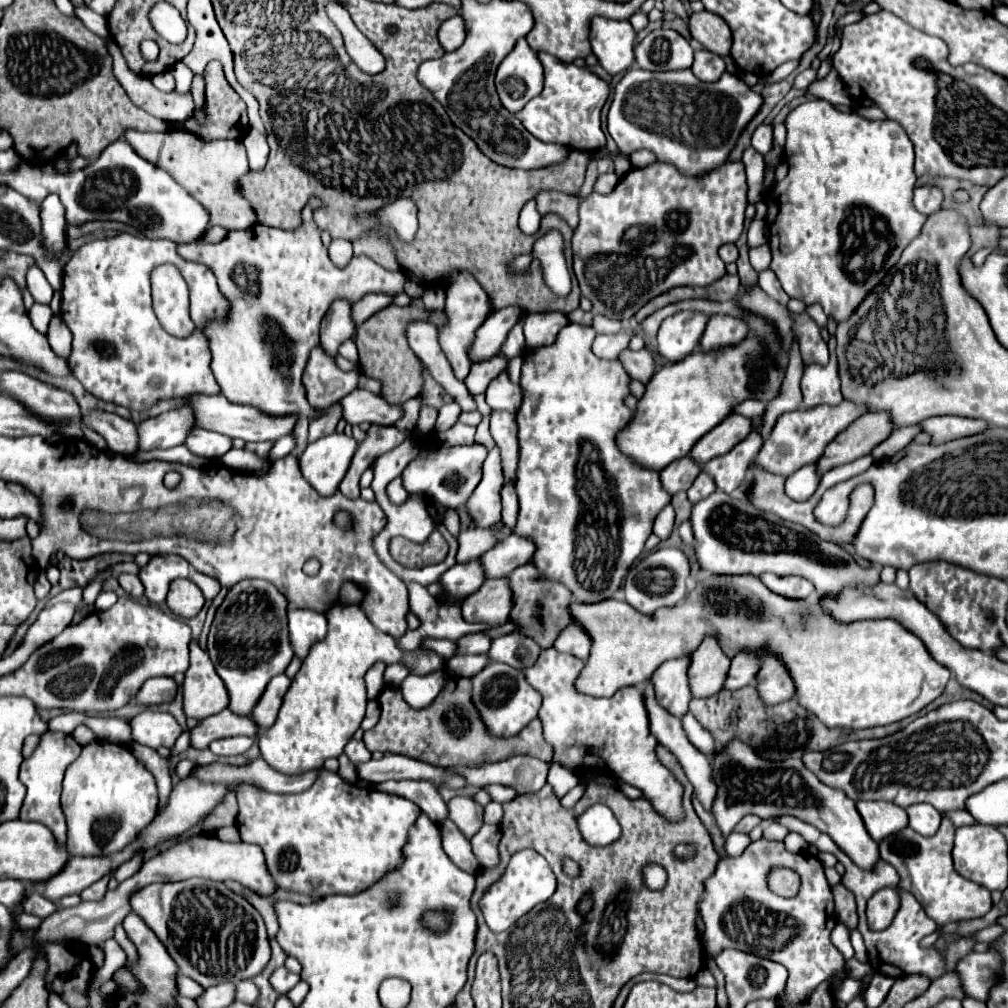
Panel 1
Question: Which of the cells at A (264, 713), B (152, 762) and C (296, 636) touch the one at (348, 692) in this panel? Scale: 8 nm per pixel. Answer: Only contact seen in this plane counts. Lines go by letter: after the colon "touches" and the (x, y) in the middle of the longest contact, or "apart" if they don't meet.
A: touches (280, 708)
B: apart
C: touches (322, 639)

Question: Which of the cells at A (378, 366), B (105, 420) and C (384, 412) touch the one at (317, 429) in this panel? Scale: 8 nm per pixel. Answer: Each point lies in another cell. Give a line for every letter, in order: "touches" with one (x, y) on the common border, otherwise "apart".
A: apart
B: apart
C: touches (339, 410)

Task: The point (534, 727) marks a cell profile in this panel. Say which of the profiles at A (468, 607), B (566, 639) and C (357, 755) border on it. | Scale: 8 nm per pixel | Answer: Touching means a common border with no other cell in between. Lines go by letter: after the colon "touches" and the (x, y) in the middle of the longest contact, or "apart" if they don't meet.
A: apart
B: apart
C: touches (366, 747)

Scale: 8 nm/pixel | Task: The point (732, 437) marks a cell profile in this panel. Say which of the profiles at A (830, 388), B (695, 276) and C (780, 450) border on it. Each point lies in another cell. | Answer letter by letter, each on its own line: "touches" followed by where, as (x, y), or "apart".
A: apart
B: apart
C: apart

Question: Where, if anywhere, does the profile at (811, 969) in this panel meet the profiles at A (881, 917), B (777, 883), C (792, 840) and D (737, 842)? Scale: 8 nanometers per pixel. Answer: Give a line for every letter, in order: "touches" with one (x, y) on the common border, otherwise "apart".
A: apart
B: touches (778, 893)
C: touches (792, 851)
D: touches (742, 853)

